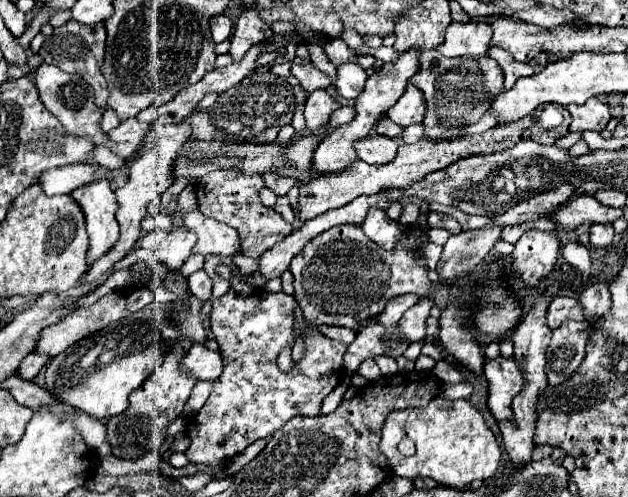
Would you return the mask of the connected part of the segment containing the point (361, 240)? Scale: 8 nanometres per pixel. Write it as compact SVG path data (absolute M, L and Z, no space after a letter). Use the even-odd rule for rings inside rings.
M343 225L333 227L311 239L301 255L291 261L295 277L295 299L309 325L339 325L357 327L361 321L383 311L389 299L405 293L419 297L429 295L431 281L427 269L417 263L415 249L419 247L415 231L409 229L393 253L383 251L373 243L361 227Z

